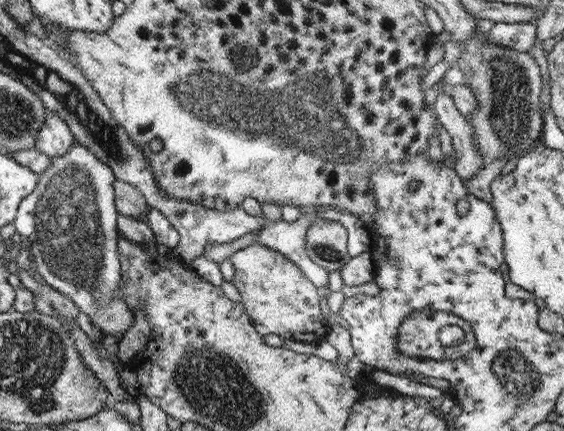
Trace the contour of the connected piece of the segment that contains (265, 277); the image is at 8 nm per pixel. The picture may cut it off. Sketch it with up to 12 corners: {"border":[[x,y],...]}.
{"border":[[262,244],[227,258],[260,335],[316,344],[328,326],[294,262]]}

